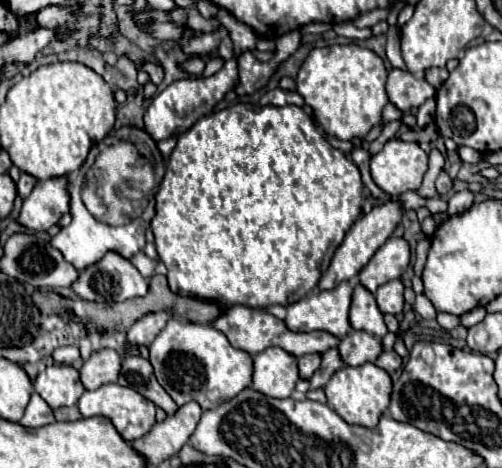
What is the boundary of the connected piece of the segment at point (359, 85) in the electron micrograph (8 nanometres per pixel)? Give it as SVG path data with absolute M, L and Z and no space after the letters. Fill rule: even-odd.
M355 43L333 45L309 53L297 75L297 93L313 109L317 123L327 135L351 141L355 137L363 139L371 127L381 123L383 107L389 103L385 83L387 69L377 53Z

